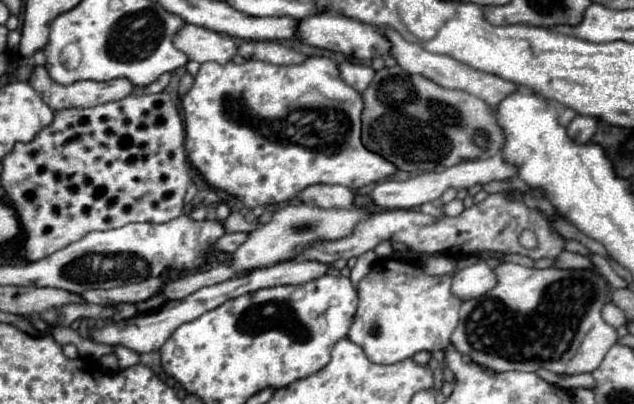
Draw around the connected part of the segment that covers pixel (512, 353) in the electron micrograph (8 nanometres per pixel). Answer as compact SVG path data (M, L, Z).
M502 263L496 267L496 275L498 275L498 285L484 295L480 301L472 303L472 305L462 305L460 307L460 321L458 327L454 329L450 343L456 347L456 351L460 351L462 355L472 357L474 363L492 369L492 371L538 371L538 369L548 369L552 373L566 373L566 375L578 375L578 373L592 373L604 359L604 355L608 353L608 349L618 341L616 329L610 327L602 315L600 309L604 307L604 303L608 301L610 295L610 287L606 283L606 279L596 271L596 269L558 269L558 267L550 267L550 269L530 269L530 267L522 267L516 263Z

